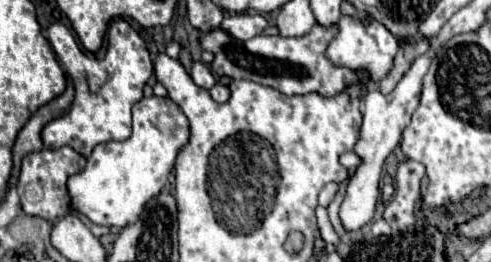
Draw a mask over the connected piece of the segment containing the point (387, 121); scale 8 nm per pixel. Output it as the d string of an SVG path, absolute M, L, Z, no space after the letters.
M426 52L422 56L418 56L412 62L412 68L402 76L402 80L390 92L390 94L382 94L376 86L370 88L364 106L362 106L362 128L360 128L360 138L354 146L354 152L362 158L362 164L356 168L354 174L350 174L348 182L346 182L346 196L340 208L340 222L344 226L346 232L352 230L360 230L364 224L372 222L374 212L376 212L376 202L380 198L380 178L382 178L382 166L386 162L386 158L392 154L392 150L400 144L402 138L402 130L406 128L406 124L410 122L412 112L415 112L420 100L420 88L422 88L422 76L428 72L432 62L432 52Z

